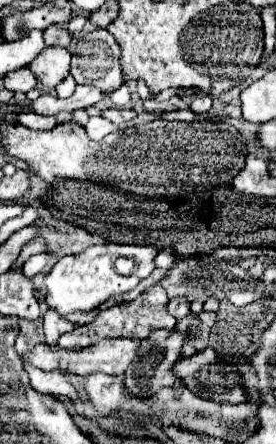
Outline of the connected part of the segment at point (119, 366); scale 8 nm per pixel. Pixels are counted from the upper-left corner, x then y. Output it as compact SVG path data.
M107 339L107 341L99 341L83 351L65 351L65 349L51 351L49 345L35 345L27 353L27 359L29 359L29 363L33 363L35 367L39 367L43 371L61 369L61 371L71 371L71 373L79 373L79 375L103 371L109 375L123 375L125 369L129 367L129 363L133 361L133 357L137 357L139 345L141 345L141 341L131 341L131 339Z

